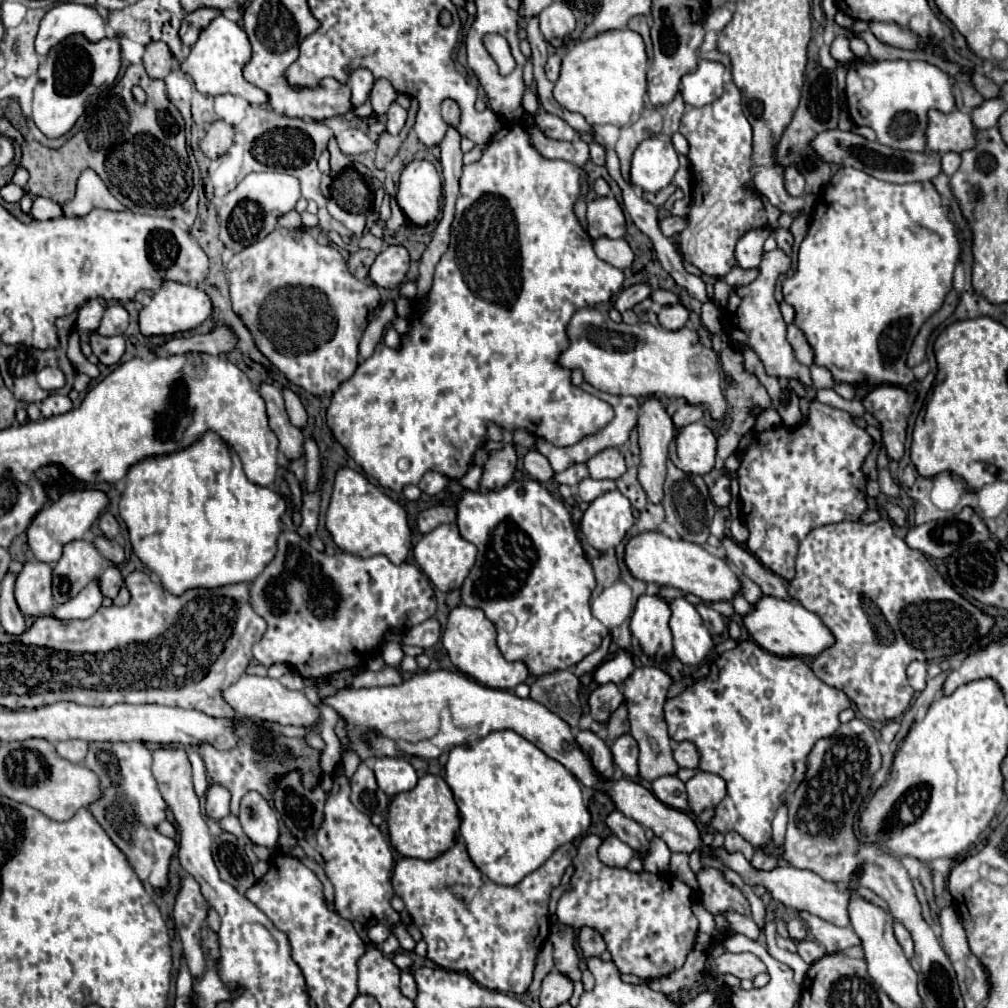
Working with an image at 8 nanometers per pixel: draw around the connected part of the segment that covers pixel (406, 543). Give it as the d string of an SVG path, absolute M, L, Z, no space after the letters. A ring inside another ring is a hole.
M341 467L335 475L333 495L327 509L327 529L339 549L359 557L385 555L395 565L403 563L413 547L405 509L373 485L365 475L349 467Z

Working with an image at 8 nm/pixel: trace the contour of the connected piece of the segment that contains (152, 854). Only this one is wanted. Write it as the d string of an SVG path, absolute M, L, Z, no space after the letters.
M89 743L83 765L101 779L101 797L89 805L93 817L125 853L137 877L159 893L167 891L169 865L177 851L177 841L161 835L157 829L167 819L167 803L151 775L151 751L143 743Z

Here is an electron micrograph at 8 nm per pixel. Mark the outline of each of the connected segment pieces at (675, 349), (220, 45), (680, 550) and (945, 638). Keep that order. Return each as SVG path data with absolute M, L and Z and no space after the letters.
M585 307L571 317L567 339L569 347L559 355L559 367L581 369L583 379L599 391L633 397L685 397L689 403L701 403L715 419L723 419L729 409L721 393L721 361L713 349L699 341L697 331L655 329L651 323L613 323L597 309Z
M217 15L201 31L197 43L191 47L189 57L181 63L181 71L191 75L197 91L201 91L205 95L215 97L215 95L231 93L231 95L239 95L239 97L247 99L251 105L263 105L263 103L267 103L267 93L261 91L259 87L251 85L243 77L243 67L249 63L249 59L251 59L251 43L247 39L247 33L235 21L229 21L227 17Z
M647 531L631 537L625 545L625 565L629 573L645 583L671 585L693 593L703 601L731 601L739 593L739 579L733 569L719 557L707 553L703 547L683 541L669 539L657 531Z
M889 519L871 525L841 521L813 529L799 545L797 573L787 585L789 597L819 615L835 637L831 647L811 657L811 671L823 683L841 689L857 705L863 717L881 723L901 717L913 700L914 690L907 685L906 675L911 661L943 659L967 651L971 647L971 627L975 627L979 637L985 637L993 625L989 615L983 615L943 581L921 551L909 549L905 539L893 535L893 531Z

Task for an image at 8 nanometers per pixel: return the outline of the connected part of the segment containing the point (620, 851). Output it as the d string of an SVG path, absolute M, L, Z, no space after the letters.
M615 835L605 837L599 845L599 859L609 867L625 867L633 855L635 851Z

